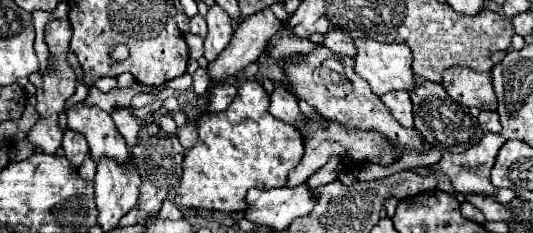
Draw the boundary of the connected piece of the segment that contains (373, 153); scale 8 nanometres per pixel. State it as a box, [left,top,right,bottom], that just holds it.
[286,116,404,188]

